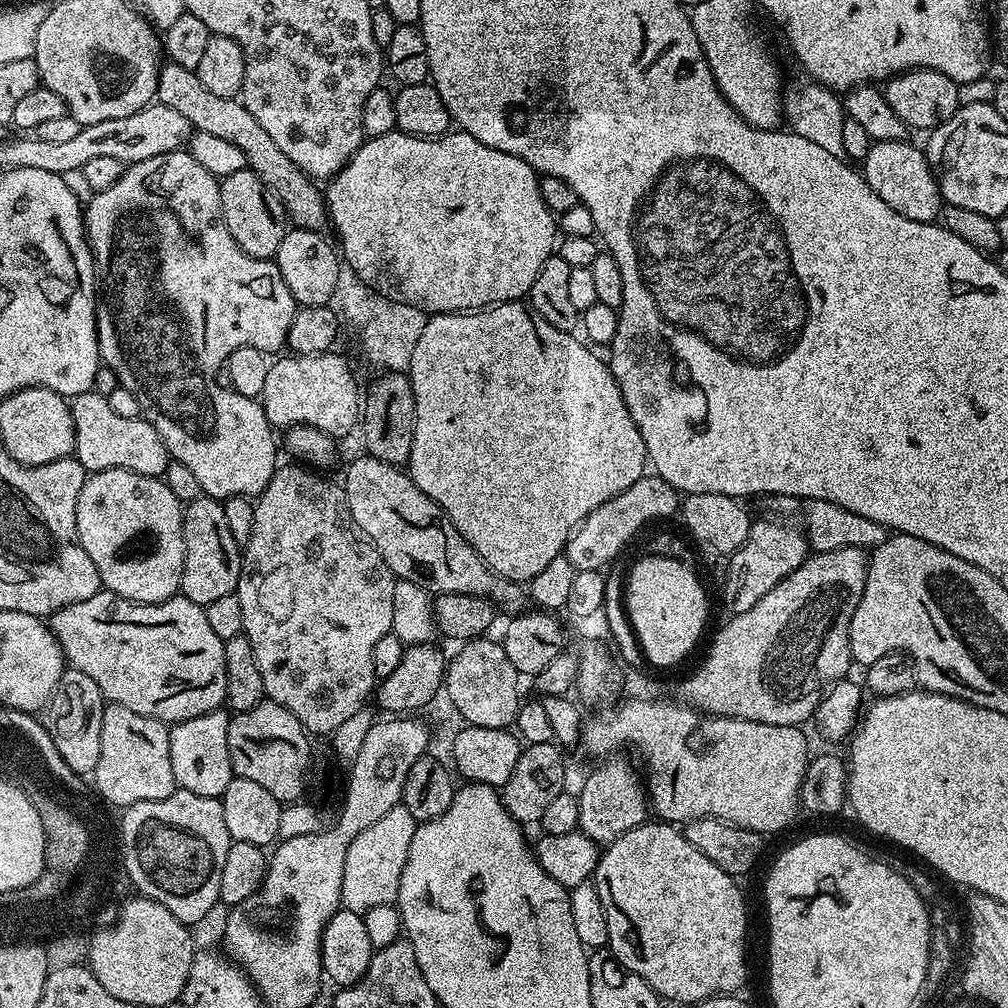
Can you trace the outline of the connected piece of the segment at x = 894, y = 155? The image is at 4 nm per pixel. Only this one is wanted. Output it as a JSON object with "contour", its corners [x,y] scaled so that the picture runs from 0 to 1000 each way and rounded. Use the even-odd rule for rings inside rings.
{"contour":[[[901,139],[866,142],[865,148],[857,155],[855,174],[857,180],[883,204],[883,208],[891,208],[899,216],[907,216],[907,220],[926,221],[932,215],[935,205],[933,187],[929,184],[929,175],[921,163],[921,156],[913,151]]]}

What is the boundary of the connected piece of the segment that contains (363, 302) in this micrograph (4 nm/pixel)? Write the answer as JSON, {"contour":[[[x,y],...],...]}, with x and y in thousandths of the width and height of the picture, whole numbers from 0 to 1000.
{"contour":[[[342,261],[337,263],[334,283],[331,284],[331,291],[328,292],[326,305],[344,324],[346,322],[355,331],[364,355],[371,362],[379,363],[377,365],[382,368],[404,368],[411,345],[421,326],[423,316],[421,310],[414,305],[391,300],[390,297],[375,292],[359,281],[351,272],[350,266]]]}

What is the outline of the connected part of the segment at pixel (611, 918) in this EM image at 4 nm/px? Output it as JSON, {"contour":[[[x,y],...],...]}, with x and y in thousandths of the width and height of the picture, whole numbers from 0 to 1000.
{"contour":[[[640,815],[631,821],[626,821],[617,831],[602,838],[595,846],[595,854],[591,856],[589,876],[593,883],[593,891],[597,891],[597,903],[601,903],[601,923],[603,924],[603,940],[611,955],[622,964],[633,966],[650,982],[651,987],[660,993],[672,992],[675,996],[688,998],[694,992],[705,988],[730,986],[735,982],[738,971],[742,968],[742,956],[738,953],[738,932],[742,929],[742,905],[738,902],[738,889],[734,886],[731,874],[721,865],[712,860],[696,843],[692,843],[679,829],[674,820],[663,815]]]}

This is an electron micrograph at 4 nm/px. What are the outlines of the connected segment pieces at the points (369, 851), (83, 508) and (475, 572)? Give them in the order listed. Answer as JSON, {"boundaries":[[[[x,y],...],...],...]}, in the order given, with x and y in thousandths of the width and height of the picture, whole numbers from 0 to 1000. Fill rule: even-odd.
{"boundaries":[[[[398,796],[383,812],[375,812],[371,819],[363,819],[363,823],[347,835],[347,843],[343,843],[343,863],[339,863],[337,895],[340,901],[360,907],[371,899],[392,897],[395,875],[399,875],[399,859],[403,859],[403,847],[407,847],[407,834],[414,816],[411,808]]],[[[110,464],[104,468],[90,469],[90,471],[84,475],[81,486],[77,490],[75,529],[79,535],[81,546],[85,546],[85,550],[89,550],[89,558],[93,558],[93,562],[97,565],[100,580],[102,580],[106,586],[112,587],[114,591],[120,591],[121,593],[132,595],[138,599],[156,599],[178,588],[181,562],[183,561],[183,510],[181,507],[181,497],[173,494],[173,490],[169,490],[169,482],[165,482],[162,475],[154,472],[133,470],[129,466],[121,466],[120,464]]],[[[358,450],[354,456],[346,458],[345,465],[341,468],[341,476],[339,475],[339,483],[351,518],[373,543],[375,550],[379,550],[379,558],[383,558],[383,562],[394,575],[411,577],[427,589],[480,591],[497,608],[515,609],[521,606],[521,584],[513,576],[498,573],[490,565],[486,565],[486,562],[482,562],[482,558],[478,558],[478,554],[474,554],[472,547],[464,541],[462,534],[454,530],[454,526],[446,518],[446,514],[442,514],[440,507],[430,496],[423,494],[423,490],[419,490],[415,482],[411,482],[400,463]]]]}

